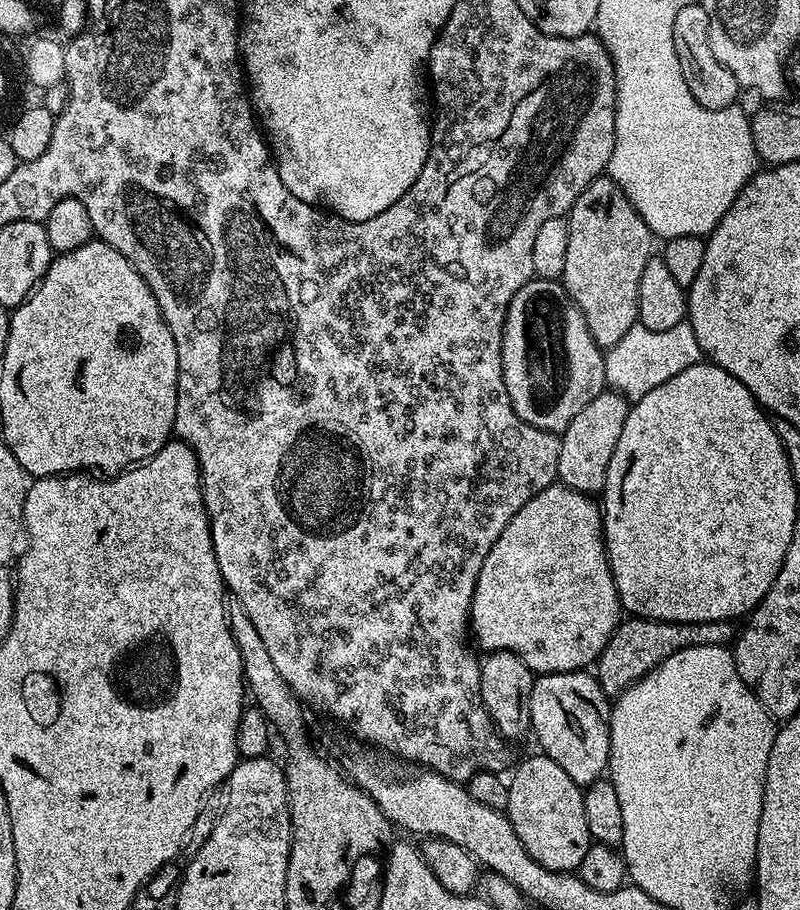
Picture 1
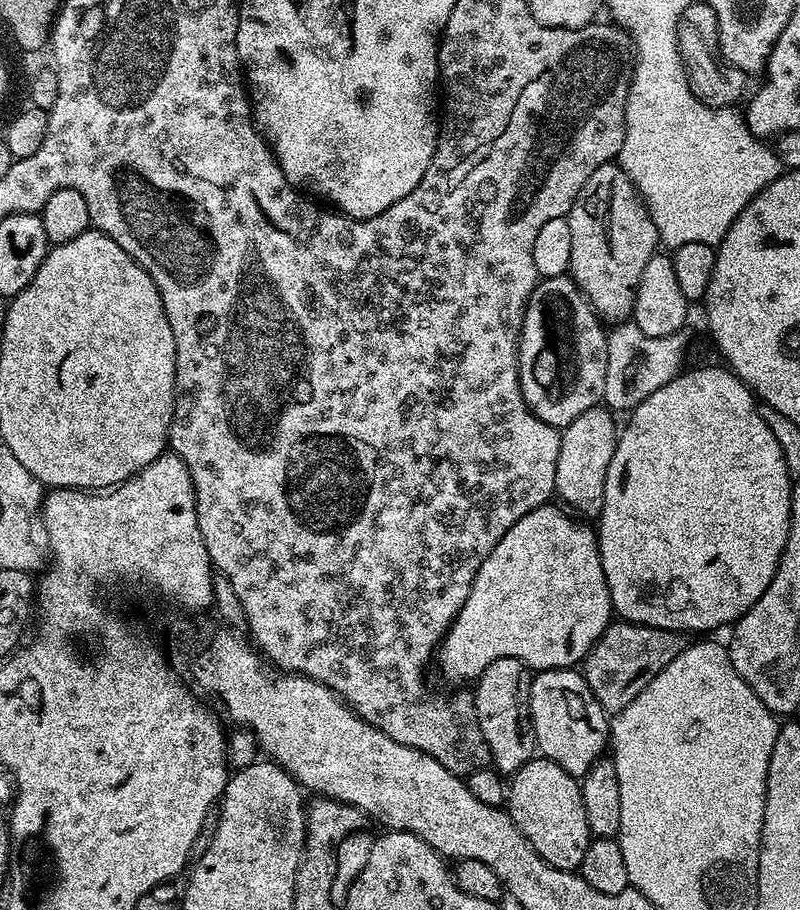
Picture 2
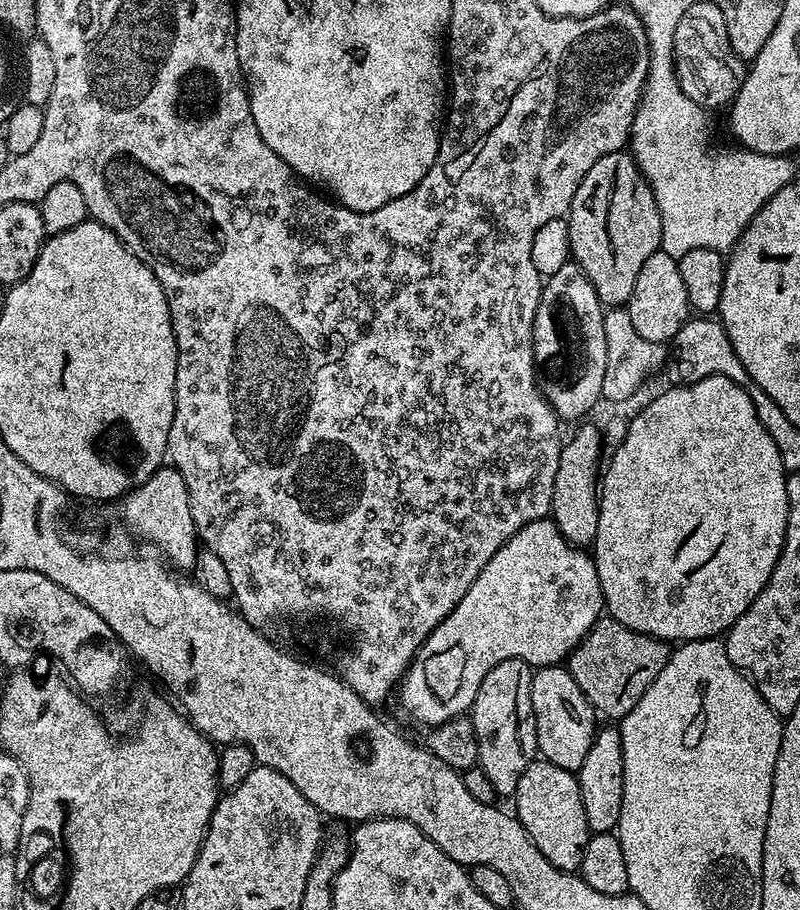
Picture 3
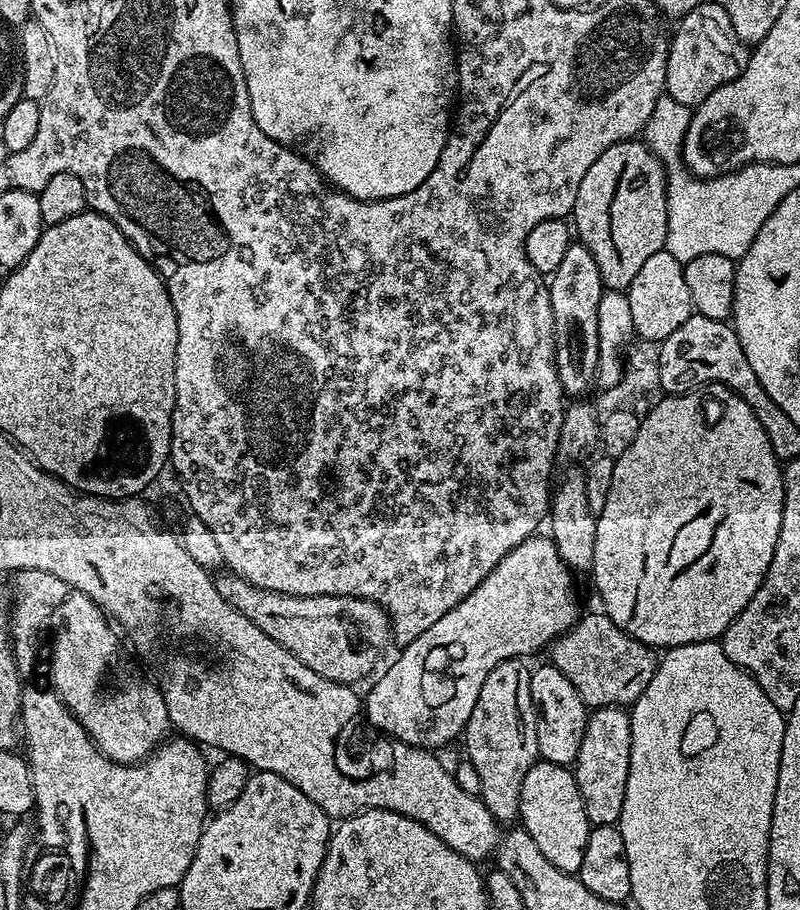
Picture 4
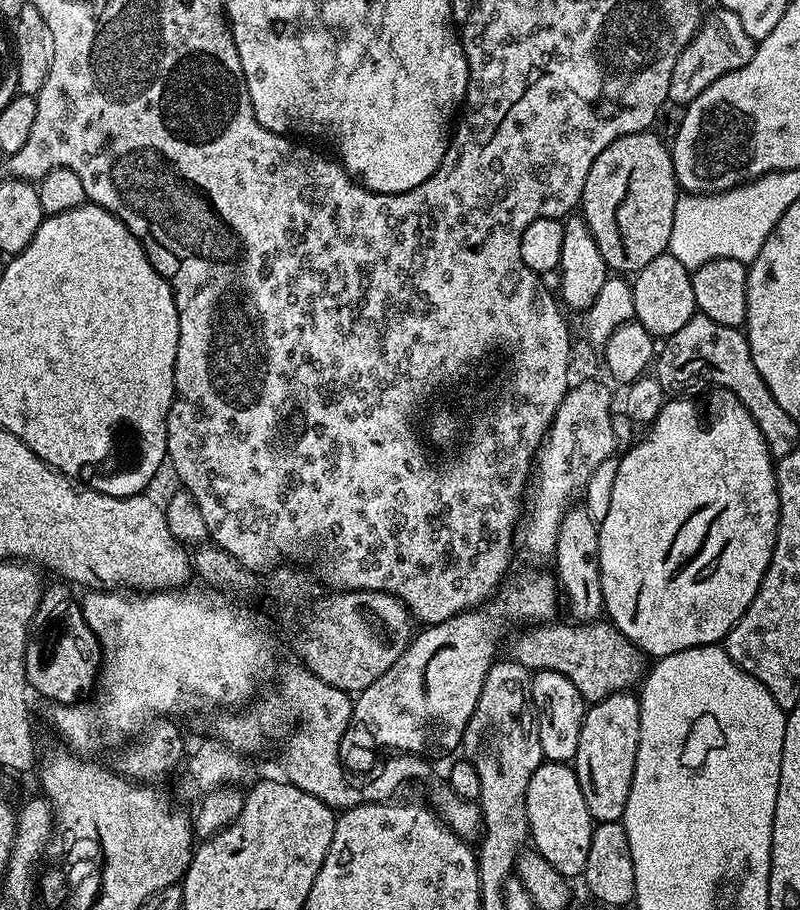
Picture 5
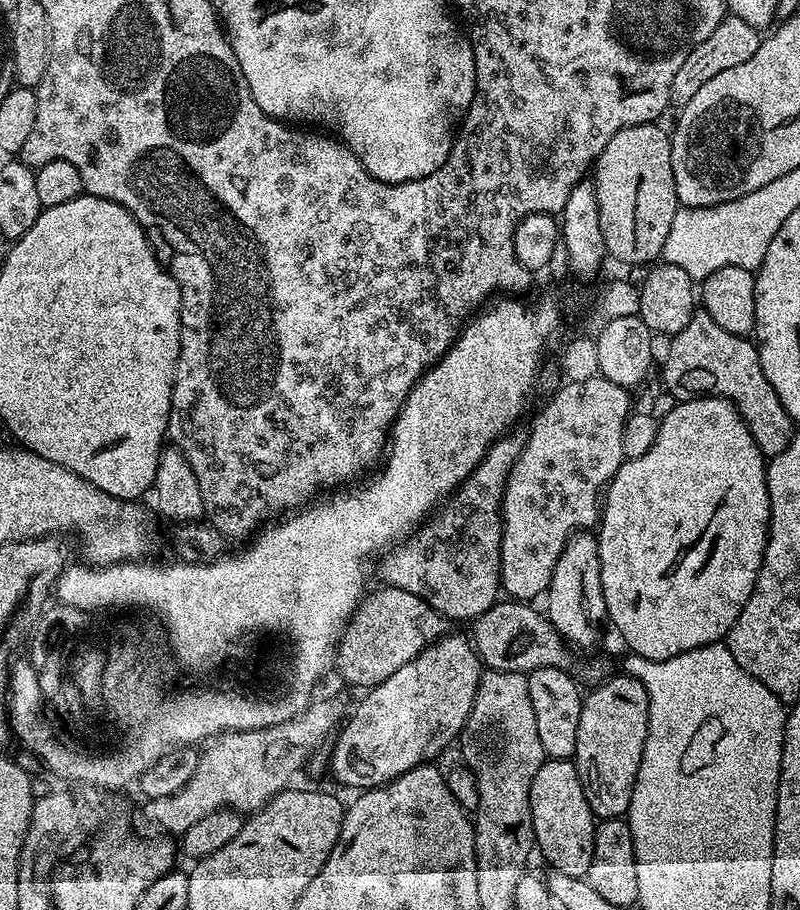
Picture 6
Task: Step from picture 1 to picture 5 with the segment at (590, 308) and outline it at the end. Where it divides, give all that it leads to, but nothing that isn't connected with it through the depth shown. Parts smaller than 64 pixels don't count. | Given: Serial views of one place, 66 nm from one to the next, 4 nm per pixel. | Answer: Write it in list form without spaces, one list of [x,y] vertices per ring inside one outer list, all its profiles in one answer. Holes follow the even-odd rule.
[[[652,130],[635,132],[610,142],[610,146],[606,146],[606,150],[602,150],[602,154],[598,154],[598,158],[594,158],[594,166],[590,166],[590,174],[586,174],[586,186],[580,195],[579,211],[590,226],[590,234],[594,238],[594,242],[598,242],[598,250],[602,250],[602,258],[606,258],[609,269],[616,274],[628,274],[626,272],[635,274],[642,270],[642,266],[647,266],[649,262],[654,262],[654,258],[658,258],[663,252],[668,251],[670,230],[674,230],[674,206],[678,199],[678,185],[674,162],[672,161],[672,149],[666,143],[666,140],[663,140],[660,136],[655,136],[654,133],[655,131]]]

